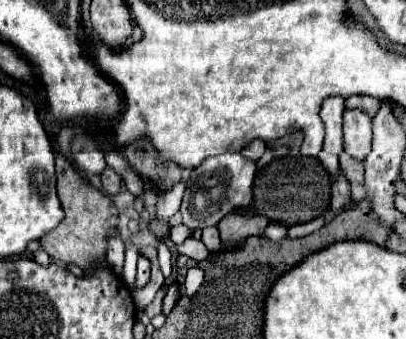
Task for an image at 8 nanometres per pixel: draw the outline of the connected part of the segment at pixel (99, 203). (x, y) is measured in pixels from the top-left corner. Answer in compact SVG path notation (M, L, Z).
M57 154L57 194L59 194L59 202L61 208L65 212L65 218L61 220L61 224L51 230L49 234L43 234L39 238L41 248L55 260L55 262L63 262L63 264L77 264L81 268L89 268L95 262L101 262L105 258L105 250L107 250L107 230L109 226L117 226L119 224L119 216L115 206L111 206L109 196L105 196L103 192L99 192L97 188L93 188L91 184L87 184L83 180L83 176L73 170L73 164L63 156Z

